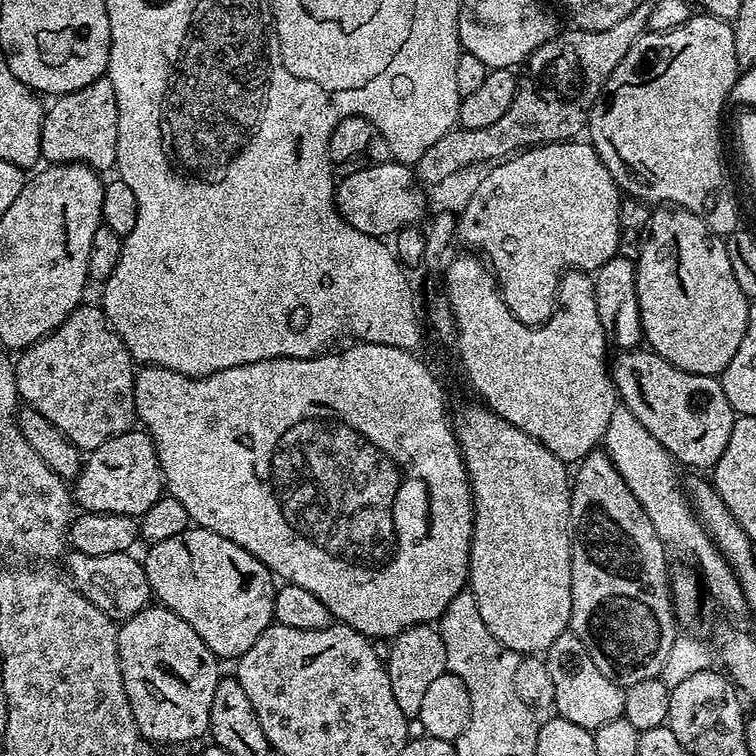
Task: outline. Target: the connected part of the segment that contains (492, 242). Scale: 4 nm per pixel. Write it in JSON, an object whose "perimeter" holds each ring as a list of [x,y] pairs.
{"perimeter":[[[580,142],[541,144],[499,161],[487,169],[489,172],[481,178],[464,209],[458,212],[459,243],[464,243],[468,247],[465,249],[473,253],[482,254],[500,285],[506,306],[523,324],[539,326],[551,318],[556,307],[556,286],[563,273],[569,269],[595,273],[620,251],[622,193],[591,143],[576,143]]]}

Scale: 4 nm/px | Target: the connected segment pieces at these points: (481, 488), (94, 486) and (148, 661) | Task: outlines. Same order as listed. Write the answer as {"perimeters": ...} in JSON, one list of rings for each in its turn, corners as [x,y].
{"perimeters":[[[[483,403],[464,404],[455,409],[451,417],[452,430],[456,433],[456,441],[468,471],[468,484],[472,487],[472,541],[470,542],[470,562],[468,563],[467,587],[478,602],[478,614],[482,614],[482,622],[486,622],[486,630],[498,638],[502,646],[510,650],[527,654],[527,652],[547,653],[548,647],[561,634],[569,631],[572,622],[572,595],[570,594],[570,570],[572,569],[572,530],[570,527],[570,506],[572,505],[572,485],[570,483],[570,468],[565,461],[560,460],[546,446],[542,446],[530,434],[518,430],[518,426],[510,426],[498,413]]],[[[131,430],[112,436],[96,449],[89,451],[80,474],[74,481],[74,500],[79,507],[81,504],[84,512],[109,512],[133,518],[138,518],[143,512],[150,510],[150,506],[154,506],[154,502],[158,502],[158,498],[165,495],[165,492],[166,485],[164,475],[160,472],[160,459],[156,456],[152,437],[143,430]]],[[[149,606],[123,621],[116,633],[122,682],[126,686],[126,698],[141,737],[145,741],[153,740],[156,744],[184,744],[187,740],[196,740],[200,735],[205,735],[210,722],[210,706],[214,706],[214,690],[218,690],[218,682],[222,678],[221,661],[210,650],[210,646],[198,638],[190,622],[178,618],[178,614],[169,608]]]]}

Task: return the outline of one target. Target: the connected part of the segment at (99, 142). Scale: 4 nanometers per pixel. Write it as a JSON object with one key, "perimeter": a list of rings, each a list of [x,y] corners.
{"perimeter":[[[107,75],[99,76],[82,90],[55,97],[47,105],[42,122],[41,157],[49,165],[89,164],[97,172],[115,169],[118,154],[118,102]]]}

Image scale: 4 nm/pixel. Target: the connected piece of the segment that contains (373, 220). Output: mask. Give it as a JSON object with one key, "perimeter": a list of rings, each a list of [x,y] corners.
{"perimeter":[[[389,162],[386,164],[369,163],[365,167],[350,173],[336,186],[336,208],[340,211],[341,218],[350,222],[350,226],[354,226],[354,230],[362,230],[362,234],[370,234],[377,238],[388,238],[399,232],[401,228],[415,225],[420,222],[420,219],[421,221],[425,219],[424,196],[419,192],[421,189],[418,187],[417,177],[409,165]]]}

